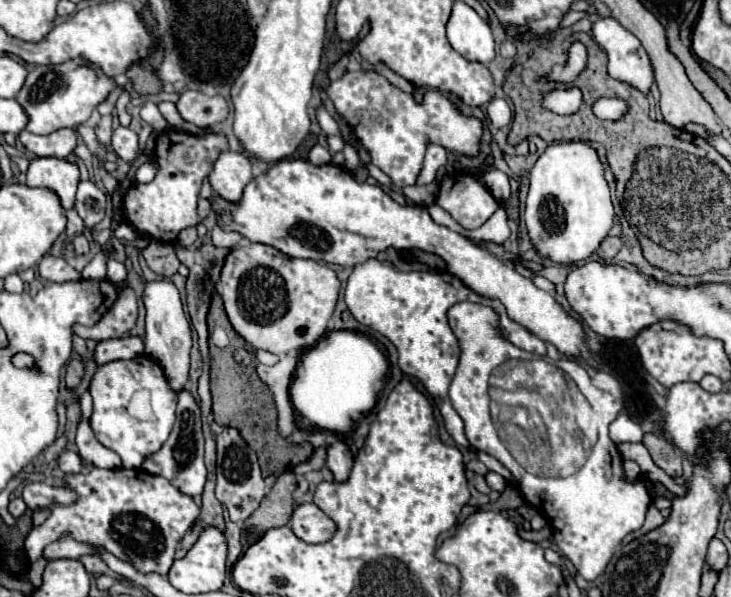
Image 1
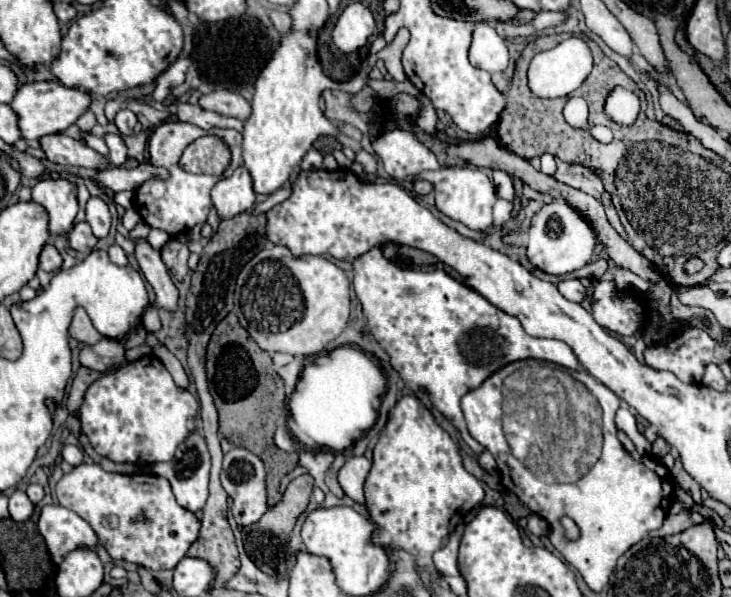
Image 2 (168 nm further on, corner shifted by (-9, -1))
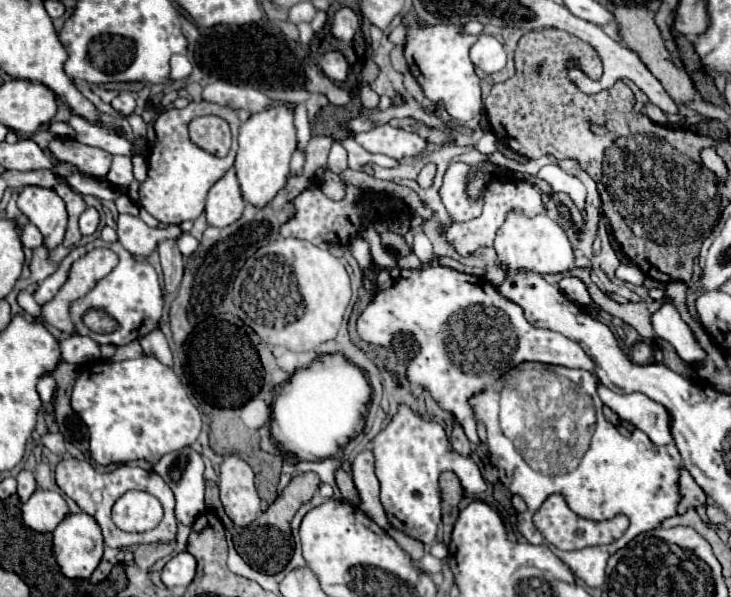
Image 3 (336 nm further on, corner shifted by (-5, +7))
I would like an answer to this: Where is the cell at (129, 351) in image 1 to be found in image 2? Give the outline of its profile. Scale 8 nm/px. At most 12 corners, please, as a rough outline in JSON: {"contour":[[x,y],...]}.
{"contour":[[104,338],[80,352],[82,366],[108,374],[124,362],[120,340]]}

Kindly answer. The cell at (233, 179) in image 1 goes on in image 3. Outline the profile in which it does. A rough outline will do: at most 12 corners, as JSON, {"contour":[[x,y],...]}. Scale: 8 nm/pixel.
{"contour":[[228,170],[206,196],[206,222],[224,228],[244,212],[240,184]]}

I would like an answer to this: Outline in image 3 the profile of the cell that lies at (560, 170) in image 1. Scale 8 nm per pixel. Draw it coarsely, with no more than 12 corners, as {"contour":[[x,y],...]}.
{"contour":[[546,214],[496,232],[494,286],[506,270],[562,274],[574,264],[566,232]]}

